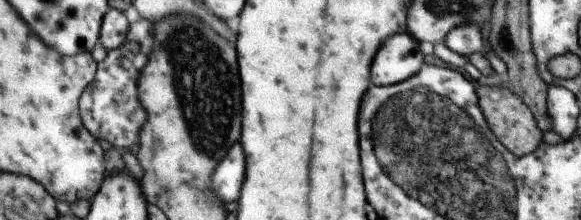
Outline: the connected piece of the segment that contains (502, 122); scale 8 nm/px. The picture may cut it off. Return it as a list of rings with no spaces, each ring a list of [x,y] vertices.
[[[480,86],[476,90],[479,97],[479,106],[483,111],[489,128],[506,149],[509,149],[517,158],[527,156],[535,151],[542,143],[543,131],[537,126],[535,117],[530,108],[521,99],[502,86]]]

